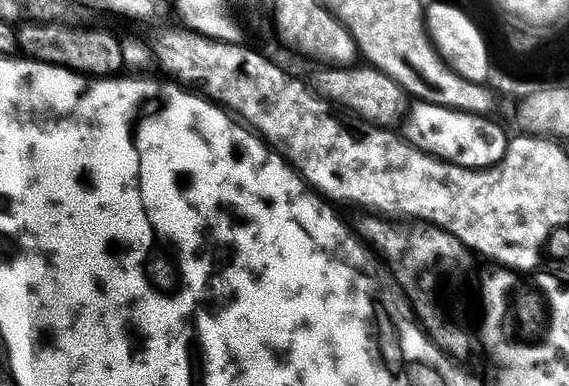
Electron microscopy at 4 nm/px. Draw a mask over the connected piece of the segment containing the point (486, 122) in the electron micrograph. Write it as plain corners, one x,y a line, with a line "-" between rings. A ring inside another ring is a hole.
416,101
414,105
412,110
410,107
406,111
401,134
426,154
440,158
442,162
463,166
466,170
490,170
507,155
509,134
506,134
497,123
490,122
490,117
441,108
428,102

